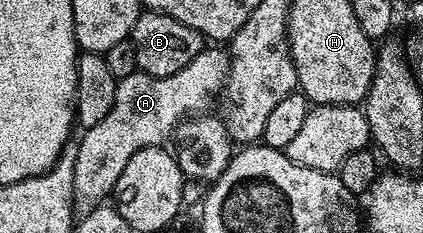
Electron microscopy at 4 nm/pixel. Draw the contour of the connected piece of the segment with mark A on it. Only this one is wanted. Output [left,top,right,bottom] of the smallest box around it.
[74,45,228,216]

